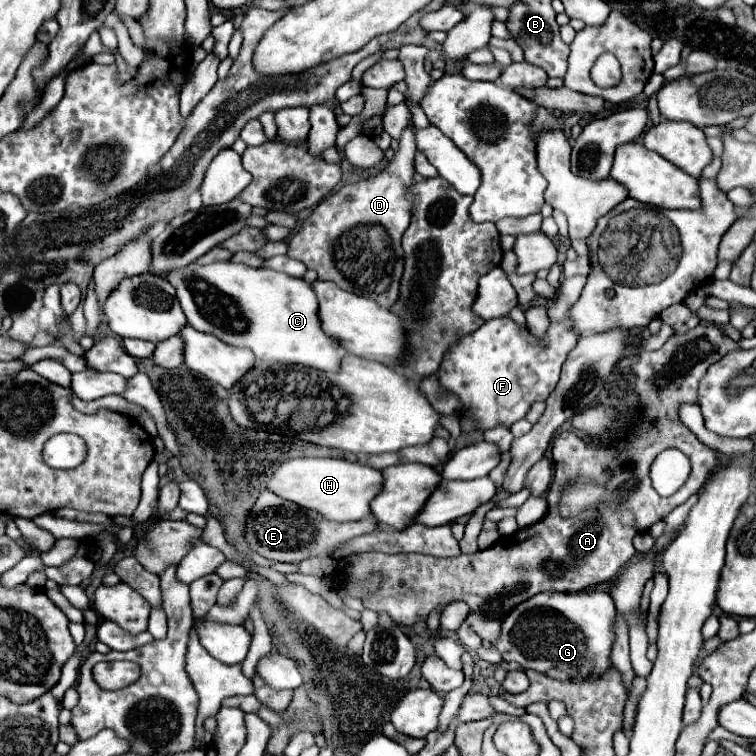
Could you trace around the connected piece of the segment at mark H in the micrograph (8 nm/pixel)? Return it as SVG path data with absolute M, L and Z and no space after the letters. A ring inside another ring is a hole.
M298 457L282 463L272 475L268 489L276 491L282 499L296 505L320 511L332 521L360 521L370 517L370 501L382 491L382 471L368 465L352 463L346 459L322 459L322 457Z

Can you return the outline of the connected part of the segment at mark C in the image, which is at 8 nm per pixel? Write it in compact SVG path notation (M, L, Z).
M220 261L204 267L190 263L188 267L170 271L166 279L174 285L178 301L188 317L188 325L192 325L196 331L214 335L234 347L246 347L256 355L256 359L266 363L304 365L334 373L340 371L340 363L346 355L346 349L338 339L332 339L322 331L318 319L318 297L312 285L304 279L296 279L270 269L252 269L246 265L236 265L232 261Z

